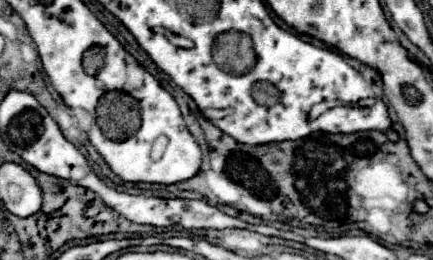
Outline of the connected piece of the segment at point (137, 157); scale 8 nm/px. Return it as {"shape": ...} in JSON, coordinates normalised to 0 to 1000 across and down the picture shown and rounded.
{"shape":[[[346,281],[333,288],[333,335],[319,350],[300,350],[300,365],[328,404],[328,488],[319,496],[319,512],[309,512],[296,542],[268,550],[245,535],[231,488],[217,473],[203,512],[208,550],[254,635],[254,650],[286,696],[397,712],[443,688],[462,658],[467,581],[439,504],[430,504],[420,435],[402,373],[383,342],[374,342]]]}

